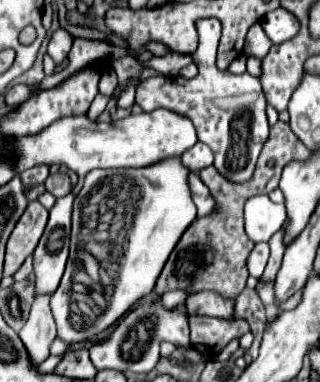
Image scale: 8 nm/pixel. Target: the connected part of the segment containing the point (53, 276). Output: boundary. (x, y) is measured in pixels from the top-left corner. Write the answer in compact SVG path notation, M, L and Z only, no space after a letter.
M73 195L57 199L55 207L49 211L49 223L39 239L33 253L33 273L35 273L35 295L53 295L67 263L67 247L71 233L71 205Z

